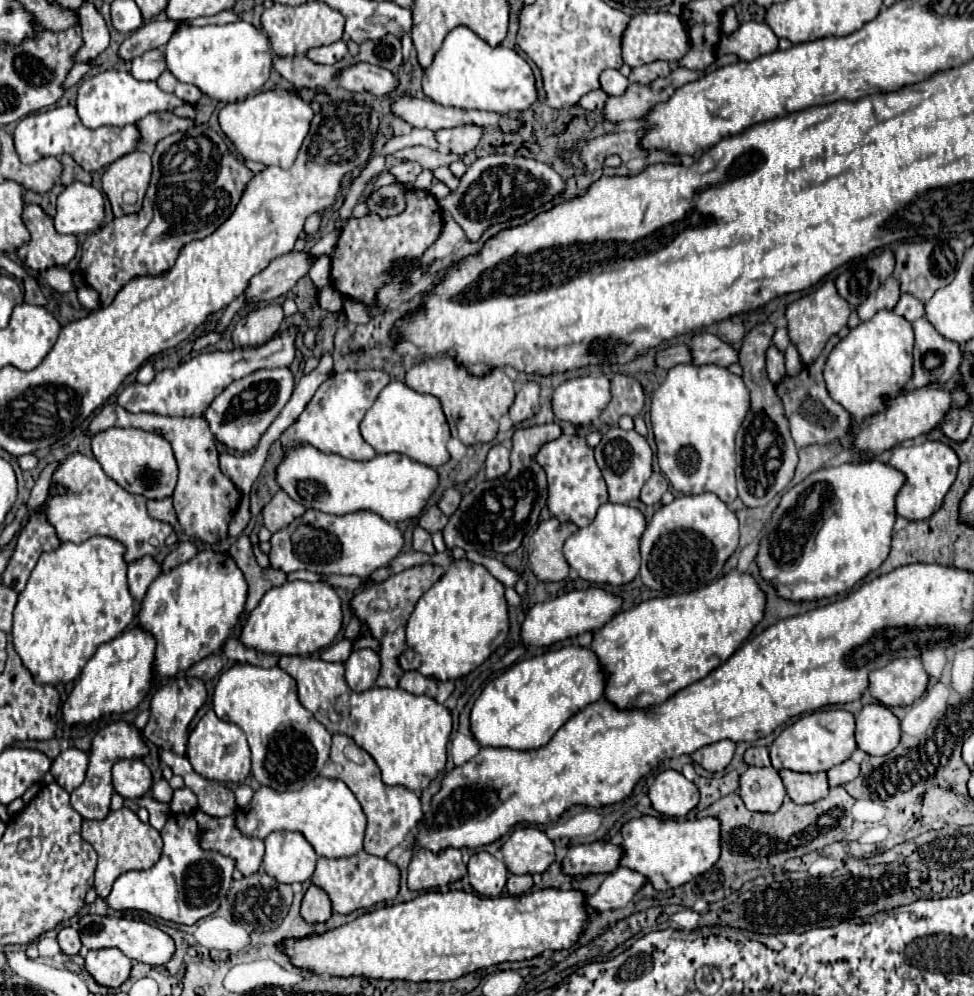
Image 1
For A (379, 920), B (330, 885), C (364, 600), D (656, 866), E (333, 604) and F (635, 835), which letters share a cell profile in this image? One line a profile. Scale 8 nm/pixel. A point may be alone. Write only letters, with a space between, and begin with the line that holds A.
A
B
C
D F
E

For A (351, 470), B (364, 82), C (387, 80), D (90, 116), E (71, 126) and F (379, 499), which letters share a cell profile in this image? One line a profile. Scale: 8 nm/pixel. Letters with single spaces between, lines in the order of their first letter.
A F
B C
D
E

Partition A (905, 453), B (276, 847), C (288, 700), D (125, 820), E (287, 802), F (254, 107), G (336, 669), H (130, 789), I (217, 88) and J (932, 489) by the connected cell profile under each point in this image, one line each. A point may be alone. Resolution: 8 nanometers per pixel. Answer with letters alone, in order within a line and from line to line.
A J
B
C
D
E
F
G
H
I

